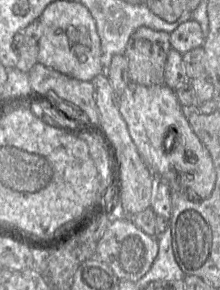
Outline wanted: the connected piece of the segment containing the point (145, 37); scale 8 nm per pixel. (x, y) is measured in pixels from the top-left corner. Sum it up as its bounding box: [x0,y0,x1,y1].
[124,26,171,86]

